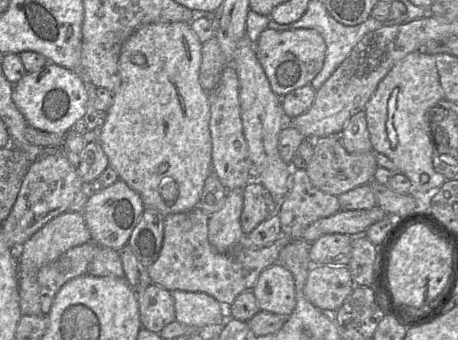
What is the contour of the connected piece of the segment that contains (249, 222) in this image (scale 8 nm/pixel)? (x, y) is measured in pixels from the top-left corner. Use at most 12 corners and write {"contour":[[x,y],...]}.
{"contour":[[258,180],[243,187],[243,233],[277,213],[278,205]]}

